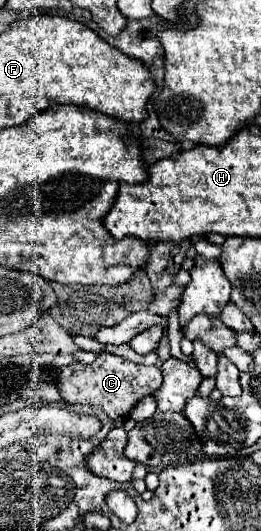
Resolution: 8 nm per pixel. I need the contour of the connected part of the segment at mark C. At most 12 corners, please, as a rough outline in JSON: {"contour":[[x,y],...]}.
{"contour":[[113,354],[57,368],[67,404],[123,420],[161,382],[157,366]]}

